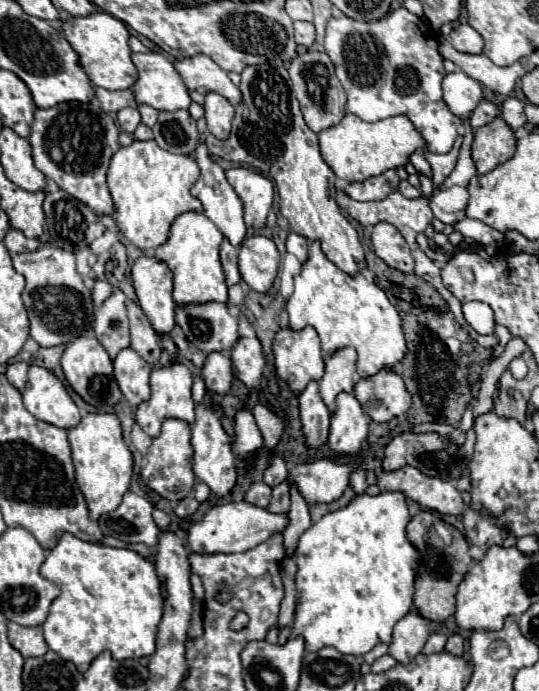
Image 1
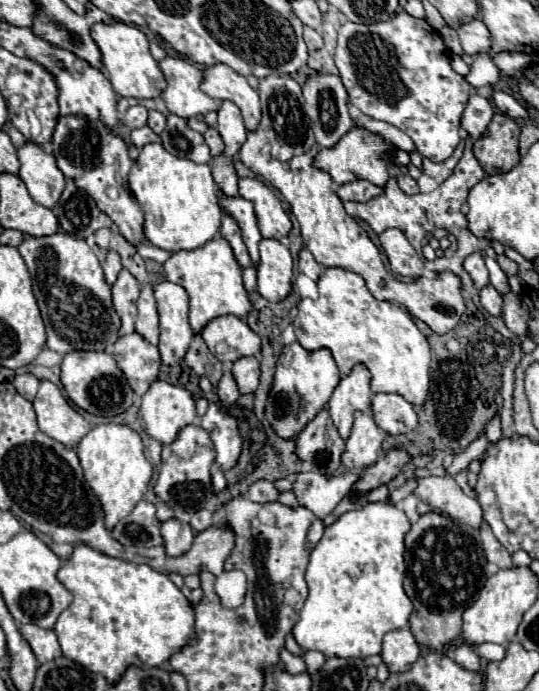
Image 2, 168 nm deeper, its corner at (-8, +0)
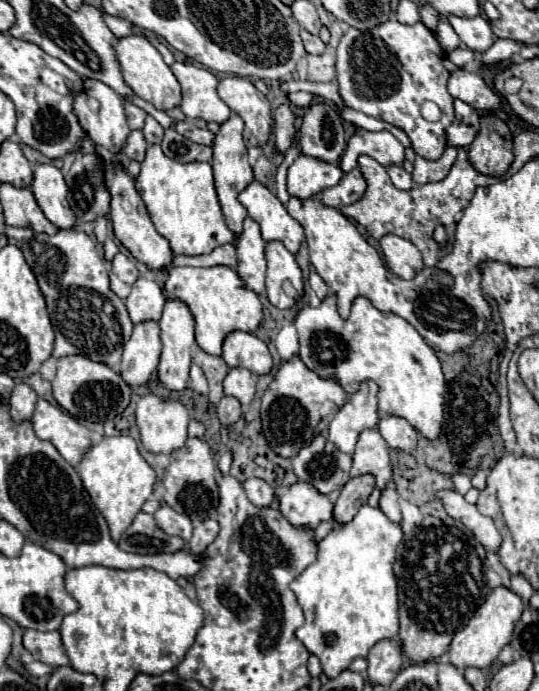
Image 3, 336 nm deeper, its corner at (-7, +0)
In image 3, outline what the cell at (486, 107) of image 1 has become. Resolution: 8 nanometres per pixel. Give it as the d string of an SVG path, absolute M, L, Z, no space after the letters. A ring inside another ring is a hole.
M458 99L454 101L454 109L456 109L456 121L448 127L448 145L468 147L480 131L480 117L488 113L474 109Z

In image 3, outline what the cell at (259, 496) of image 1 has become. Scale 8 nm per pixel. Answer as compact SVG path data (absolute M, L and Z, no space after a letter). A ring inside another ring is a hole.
M248 479L244 481L244 489L248 499L256 505L256 507L268 507L274 499L274 487L268 485L262 479Z

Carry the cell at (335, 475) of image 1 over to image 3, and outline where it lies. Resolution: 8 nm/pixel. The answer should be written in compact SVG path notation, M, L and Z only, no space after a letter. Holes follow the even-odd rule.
M298 481L280 497L282 515L296 525L308 525L316 529L320 521L332 519L334 503L328 495L320 493L312 483Z

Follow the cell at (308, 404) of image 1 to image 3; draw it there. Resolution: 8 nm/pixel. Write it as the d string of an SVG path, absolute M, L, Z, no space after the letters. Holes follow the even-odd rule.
M316 435L310 445L306 445L294 459L292 459L294 473L298 475L300 481L310 481L320 493L332 493L334 489L340 489L348 479L350 479L350 467L352 467L352 457L338 451L338 447L328 441L324 435Z

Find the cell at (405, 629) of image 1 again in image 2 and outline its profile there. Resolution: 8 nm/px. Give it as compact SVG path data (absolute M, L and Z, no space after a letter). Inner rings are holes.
M395 629L383 637L381 659L387 665L389 673L409 671L409 667L419 659L421 647L409 629Z

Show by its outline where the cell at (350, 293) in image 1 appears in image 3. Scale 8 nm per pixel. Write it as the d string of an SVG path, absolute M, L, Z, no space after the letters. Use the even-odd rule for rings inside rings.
M330 293L318 307L306 305L294 319L294 327L298 331L300 339L300 359L304 365L312 371L316 371L320 377L332 377L332 373L338 377L340 385L346 393L356 391L360 381L372 379L378 385L378 405L380 413L384 415L398 415L404 417L414 425L418 433L422 433L428 439L436 439L440 435L440 427L444 423L444 389L446 381L440 369L440 361L434 353L434 349L424 341L424 337L402 317L394 313L384 313L376 309L366 297L356 297L350 309L350 315L346 319L340 317L336 307L336 295Z

